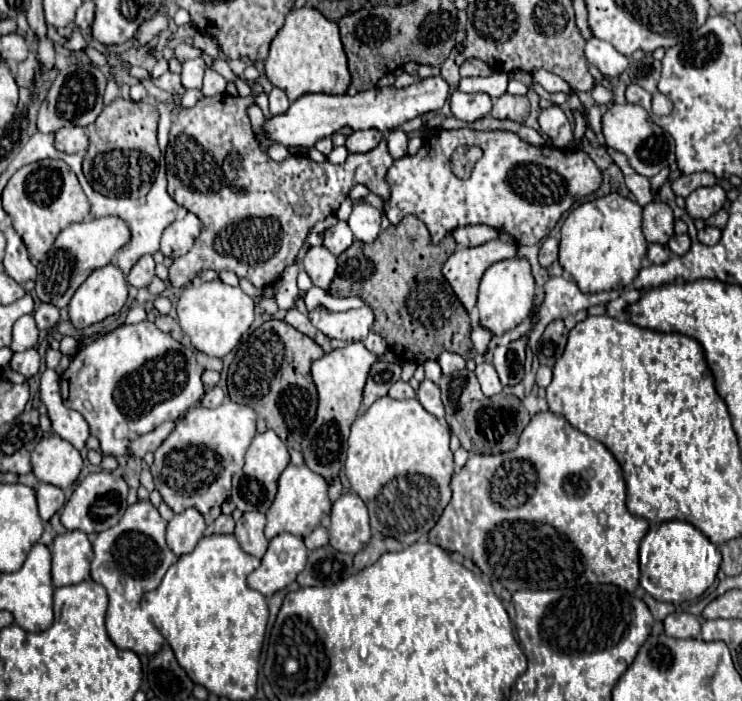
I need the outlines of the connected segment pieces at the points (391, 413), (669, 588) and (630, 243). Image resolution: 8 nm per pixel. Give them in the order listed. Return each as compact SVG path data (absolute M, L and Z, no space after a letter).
M386 395L374 401L362 415L356 417L348 439L350 449L346 459L346 477L352 485L352 491L366 503L370 511L370 527L374 531L400 541L404 547L424 539L430 533L444 507L452 499L450 479L454 475L454 461L448 441L448 427L440 425L438 419L430 415L416 397L398 401Z
M664 521L648 531L648 535L640 543L640 585L646 593L650 593L658 601L668 601L668 603L680 603L680 601L690 601L700 597L716 579L718 567L720 567L722 555L716 549L710 539L698 531L694 525L686 521Z
M620 193L586 201L570 211L560 233L560 265L584 293L618 289L630 285L638 277L648 241L642 233L642 207L636 201L630 201Z

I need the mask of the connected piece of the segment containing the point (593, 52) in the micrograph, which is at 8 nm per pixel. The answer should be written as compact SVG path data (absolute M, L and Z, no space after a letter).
M594 37L586 43L586 59L592 67L608 77L618 77L628 67L628 57L618 53L610 43Z

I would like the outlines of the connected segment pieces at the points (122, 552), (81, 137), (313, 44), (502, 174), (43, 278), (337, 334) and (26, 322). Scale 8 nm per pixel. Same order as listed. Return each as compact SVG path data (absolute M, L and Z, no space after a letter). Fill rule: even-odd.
M134 503L126 509L118 525L98 533L92 543L92 579L106 587L108 591L108 613L106 631L118 649L130 649L138 655L154 655L160 651L164 637L160 631L142 617L140 599L146 591L156 589L164 573L178 561L164 541L166 521L160 517L152 503Z
M64 127L56 133L54 145L58 151L84 155L86 147L88 147L88 137L86 137L86 131L82 127Z
M302 7L292 9L278 35L270 43L270 55L264 61L268 81L282 89L290 101L306 93L342 95L350 85L350 73L346 65L346 53L342 49L338 25L328 21L318 9Z
M438 131L432 139L426 139L416 155L404 155L394 161L386 173L390 187L390 199L384 201L384 213L392 225L398 225L402 217L416 215L426 223L432 235L432 243L440 243L448 233L464 225L490 225L510 233L518 245L538 245L550 235L560 217L572 207L574 201L590 195L602 183L602 175L594 161L584 151L562 151L550 145L534 147L522 141L510 131ZM460 145L476 145L484 151L482 159L474 165L468 179L458 179L450 171L450 153Z
M108 215L90 221L80 221L68 225L58 239L54 241L52 249L46 257L38 263L38 279L36 279L36 295L42 303L52 303L58 309L66 307L74 295L74 291L100 267L106 267L114 261L114 255L130 243L130 227L124 219Z
M368 305L344 313L334 313L330 309L312 309L308 313L308 319L330 339L360 341L368 335L370 325L374 321L374 313Z
M24 315L14 325L10 349L12 351L26 351L26 349L36 347L36 345L38 345L38 327L36 327L32 315Z

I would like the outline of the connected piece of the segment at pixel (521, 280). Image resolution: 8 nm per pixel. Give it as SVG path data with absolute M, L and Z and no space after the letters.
M504 259L488 267L480 281L478 293L478 317L480 323L490 329L494 335L502 335L508 329L514 329L520 321L524 321L532 309L532 301L536 295L536 283L532 277L532 269L528 259Z

